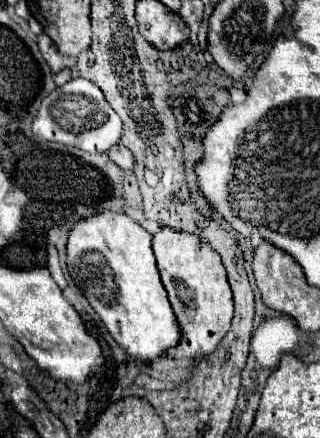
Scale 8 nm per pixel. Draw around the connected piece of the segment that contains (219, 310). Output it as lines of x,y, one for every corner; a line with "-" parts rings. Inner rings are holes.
161,227
153,235
153,253
183,333
181,343
169,351
169,357
181,359
209,355
229,331
233,317
233,293
221,263
221,255
217,255
217,251
213,251
211,245
201,241
197,235
177,231
173,227

